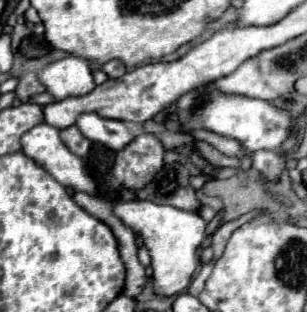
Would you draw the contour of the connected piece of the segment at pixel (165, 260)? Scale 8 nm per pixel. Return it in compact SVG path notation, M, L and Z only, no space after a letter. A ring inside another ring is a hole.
M146 200L116 202L114 212L118 212L118 218L126 226L130 226L136 234L142 236L144 246L150 250L152 270L154 270L154 276L152 276L154 290L160 296L174 296L174 294L184 292L198 266L196 250L206 238L204 218L198 212L188 212L174 206L160 206Z

